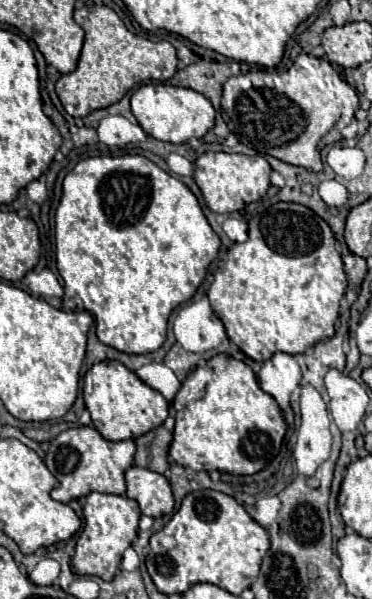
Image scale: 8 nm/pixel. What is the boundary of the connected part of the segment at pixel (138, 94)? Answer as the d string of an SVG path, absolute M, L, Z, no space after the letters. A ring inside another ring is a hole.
M162 82L142 84L132 94L130 104L132 104L132 114L136 116L140 126L156 140L184 144L190 138L202 138L208 130L214 128L216 110L214 110L212 102L204 94L200 94L192 88L182 88L182 86L162 84Z

